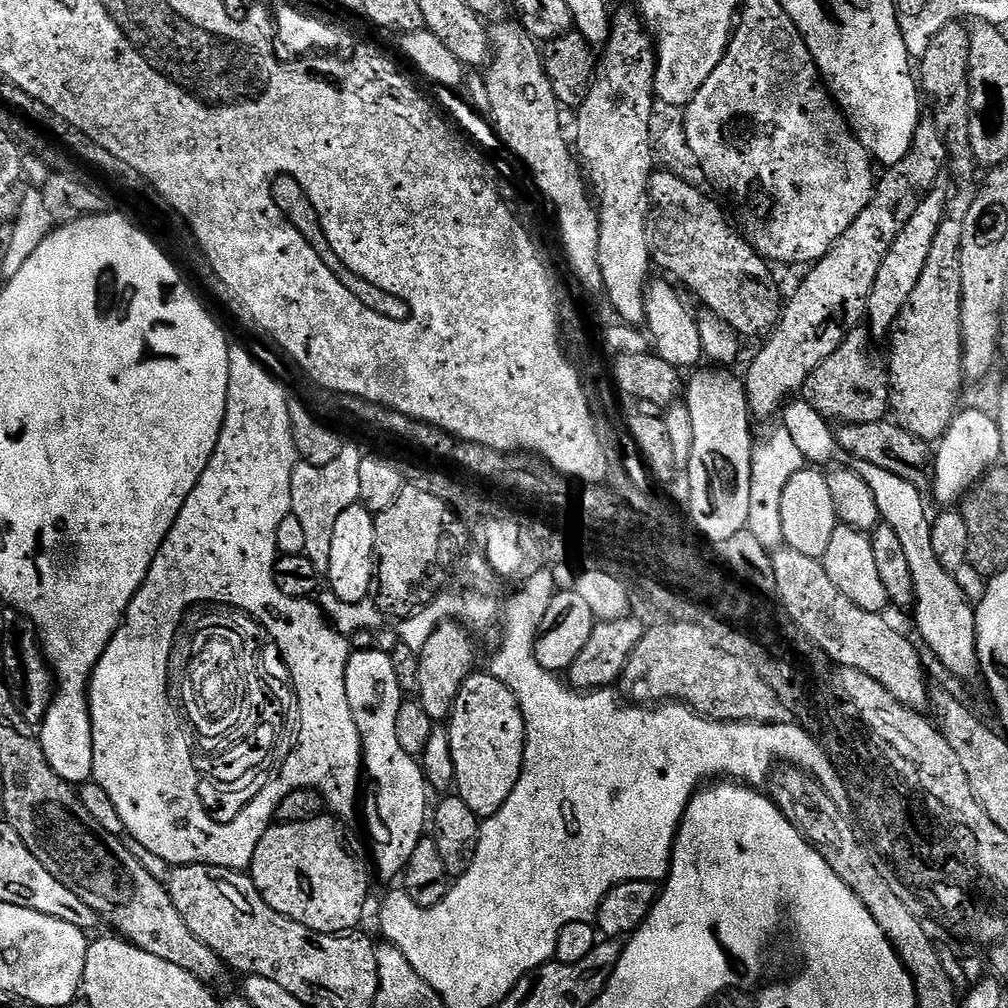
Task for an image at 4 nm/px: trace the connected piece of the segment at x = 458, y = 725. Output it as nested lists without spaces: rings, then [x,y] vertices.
[[[473,671],[462,690],[458,690],[446,727],[453,755],[455,791],[476,816],[487,818],[498,814],[522,774],[526,726],[518,698],[498,677]]]

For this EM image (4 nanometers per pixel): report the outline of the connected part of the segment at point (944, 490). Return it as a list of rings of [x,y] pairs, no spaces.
[[[976,408],[957,411],[950,427],[940,438],[932,462],[932,494],[942,506],[959,503],[1000,461],[1001,431],[995,417]]]

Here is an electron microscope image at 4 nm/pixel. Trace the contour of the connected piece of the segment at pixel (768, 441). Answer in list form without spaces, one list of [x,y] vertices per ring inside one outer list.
[[[782,426],[757,443],[752,450],[752,469],[750,470],[750,512],[746,531],[754,534],[762,546],[775,550],[784,544],[782,534],[782,494],[786,491],[786,482],[801,472],[806,462],[799,452],[797,444],[790,439],[790,430]]]

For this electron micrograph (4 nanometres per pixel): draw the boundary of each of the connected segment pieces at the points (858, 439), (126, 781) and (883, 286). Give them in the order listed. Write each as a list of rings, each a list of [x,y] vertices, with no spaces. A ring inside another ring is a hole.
[[[891,419],[865,424],[840,424],[835,429],[836,443],[839,451],[853,456],[853,461],[873,464],[882,470],[890,470],[890,474],[898,474],[898,478],[906,478],[921,494],[930,488],[930,452],[928,454],[925,441],[919,440]]]
[[[233,343],[228,353],[230,354],[228,405],[222,434],[218,438],[218,446],[206,470],[202,470],[202,478],[198,478],[198,486],[190,490],[190,498],[186,498],[170,534],[166,534],[138,594],[134,594],[126,610],[120,629],[114,634],[110,646],[106,646],[98,666],[92,671],[92,681],[88,683],[88,709],[92,715],[92,741],[94,742],[92,780],[98,786],[102,786],[106,794],[110,794],[110,800],[114,802],[114,807],[124,823],[125,833],[128,836],[132,835],[150,855],[165,860],[168,866],[213,864],[223,868],[233,868],[235,872],[244,872],[251,869],[254,850],[264,831],[273,823],[276,807],[280,805],[282,798],[286,798],[286,794],[299,788],[311,788],[323,796],[325,805],[336,814],[350,811],[355,804],[357,807],[358,793],[362,788],[364,748],[360,744],[358,726],[354,722],[354,714],[346,698],[344,675],[350,655],[349,637],[332,626],[315,599],[290,598],[282,594],[282,590],[278,590],[274,582],[274,566],[278,559],[276,535],[282,518],[292,515],[292,472],[298,463],[294,434],[290,426],[290,410],[288,409],[290,396],[284,393],[283,386],[242,345]],[[272,646],[276,646],[278,652],[290,654],[288,664],[292,664],[292,676],[296,676],[296,688],[300,688],[300,708],[304,708],[304,733],[298,734],[299,747],[292,749],[290,744],[278,744],[272,752],[268,752],[264,742],[260,742],[260,734],[258,734],[258,742],[254,742],[254,728],[262,728],[266,710],[276,708],[274,698],[278,696],[278,690],[276,690],[278,676],[270,674],[266,668],[266,652]],[[192,768],[196,772],[216,774],[214,784],[220,788],[220,810],[236,810],[238,814],[241,814],[236,824],[228,824],[228,828],[216,828],[216,824],[212,824],[212,820],[208,820],[208,816],[200,812],[200,804],[196,804],[196,780],[192,780]],[[258,788],[260,788],[258,806],[246,810],[248,796],[256,794]]]
[[[942,186],[929,189],[917,212],[906,222],[905,228],[890,246],[885,260],[878,269],[878,276],[874,280],[873,290],[868,298],[866,324],[873,337],[887,337],[891,333],[892,325],[895,324],[902,306],[906,306],[910,294],[914,294],[914,286],[918,286],[918,278],[922,278],[926,258],[930,258],[930,246],[934,246],[934,236],[938,234],[938,226],[942,226],[946,218],[946,205],[949,200],[949,189],[948,192]]]

